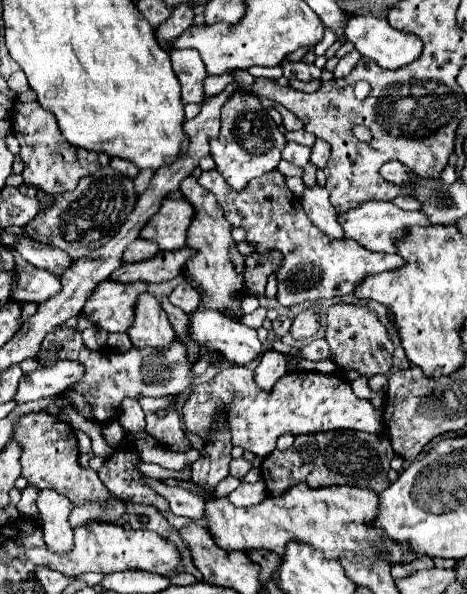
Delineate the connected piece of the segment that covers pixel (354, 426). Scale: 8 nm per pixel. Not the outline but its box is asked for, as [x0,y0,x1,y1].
[182,366,384,458]

